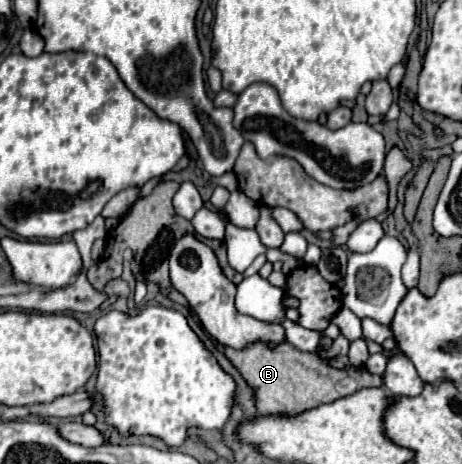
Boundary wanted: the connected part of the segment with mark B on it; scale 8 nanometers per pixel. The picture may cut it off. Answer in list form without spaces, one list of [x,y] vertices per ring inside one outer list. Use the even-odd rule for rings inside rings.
[[[284,342],[276,348],[268,348],[264,344],[252,344],[244,350],[224,348],[228,360],[238,368],[244,376],[246,384],[254,390],[256,410],[260,414],[298,414],[302,410],[316,408],[326,402],[334,402],[344,394],[352,394],[360,388],[376,388],[382,386],[382,378],[370,374],[366,368],[346,368],[338,370],[320,360],[312,352],[300,352],[292,344]],[[338,382],[350,382],[350,392],[338,392]]]

